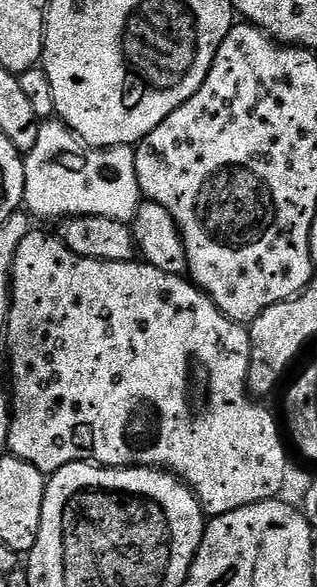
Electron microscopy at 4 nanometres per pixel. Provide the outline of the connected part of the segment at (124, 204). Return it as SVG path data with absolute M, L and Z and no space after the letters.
M46 120L39 125L36 144L25 155L24 206L35 219L79 218L80 216L108 216L108 220L133 223L138 207L144 199L136 180L134 150L129 146L112 146L109 150L96 150L80 141L61 120Z

